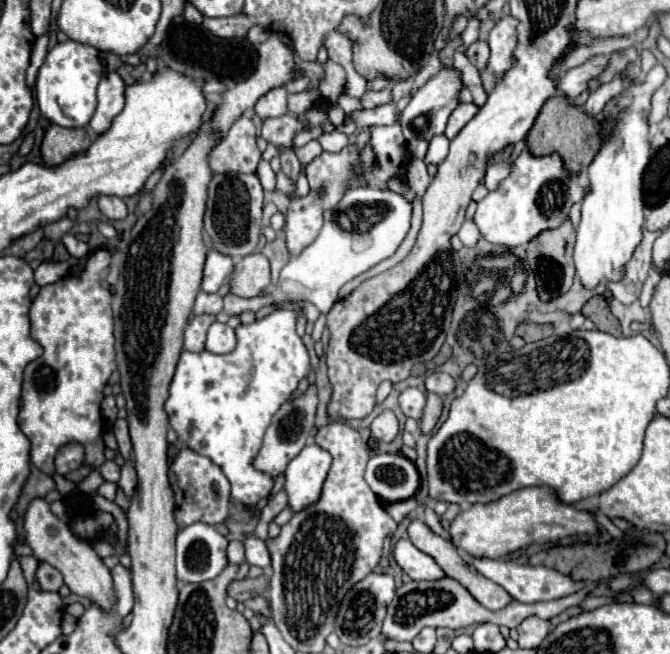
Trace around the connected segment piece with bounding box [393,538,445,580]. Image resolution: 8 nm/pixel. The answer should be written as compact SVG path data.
M401 538L395 544L393 556L395 556L397 564L403 568L403 572L409 574L411 580L441 580L445 576L445 572L439 568L439 564L435 564L435 560L431 560L431 556L427 556L425 552L415 548L415 544L411 544L409 538Z

